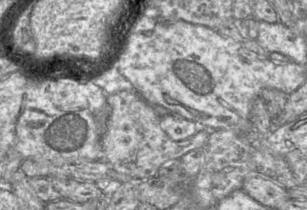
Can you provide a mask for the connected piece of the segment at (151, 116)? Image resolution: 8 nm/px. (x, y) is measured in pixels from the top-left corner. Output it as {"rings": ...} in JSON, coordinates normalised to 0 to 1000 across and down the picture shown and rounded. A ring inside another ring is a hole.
{"rings":[[[394,433],[349,452],[349,495],[358,514],[358,548],[329,652],[339,767],[358,776],[375,810],[401,833],[414,833],[423,862],[463,862],[511,833],[515,810],[547,762],[586,757],[606,729],[658,710],[678,667],[687,624],[700,614],[671,614],[648,624],[619,657],[593,671],[560,667],[524,610],[524,562],[498,524],[495,500],[479,490],[440,433]]]}

